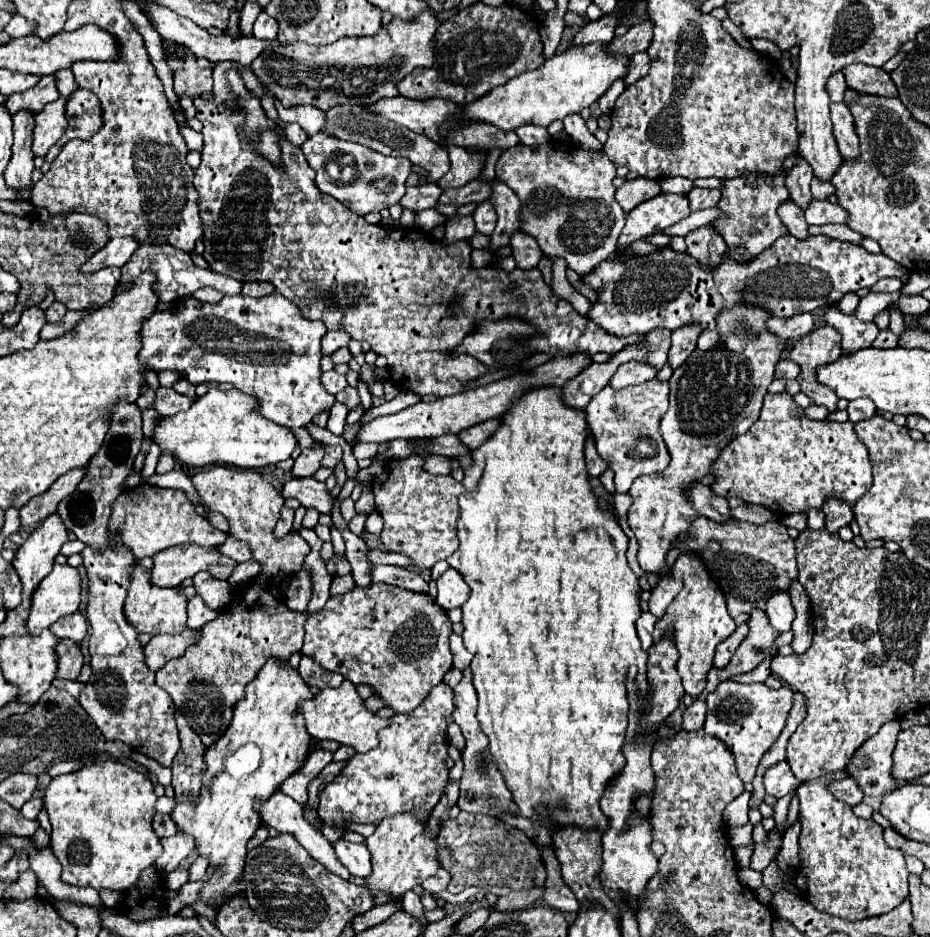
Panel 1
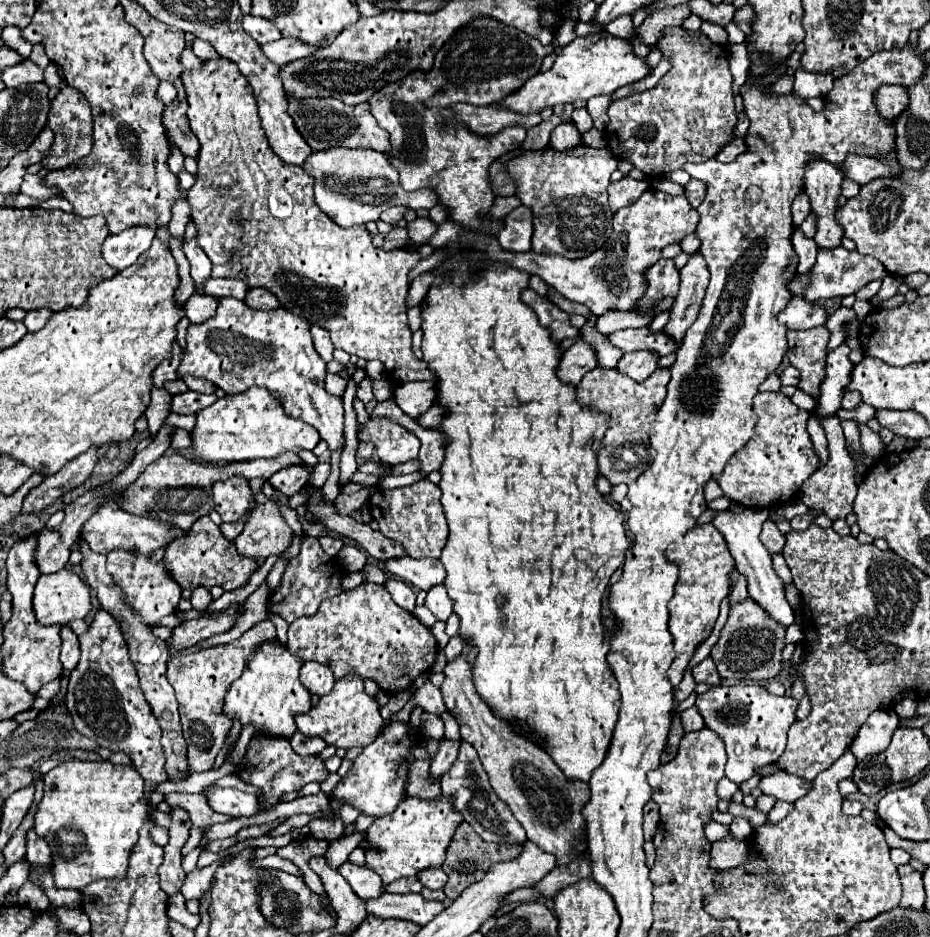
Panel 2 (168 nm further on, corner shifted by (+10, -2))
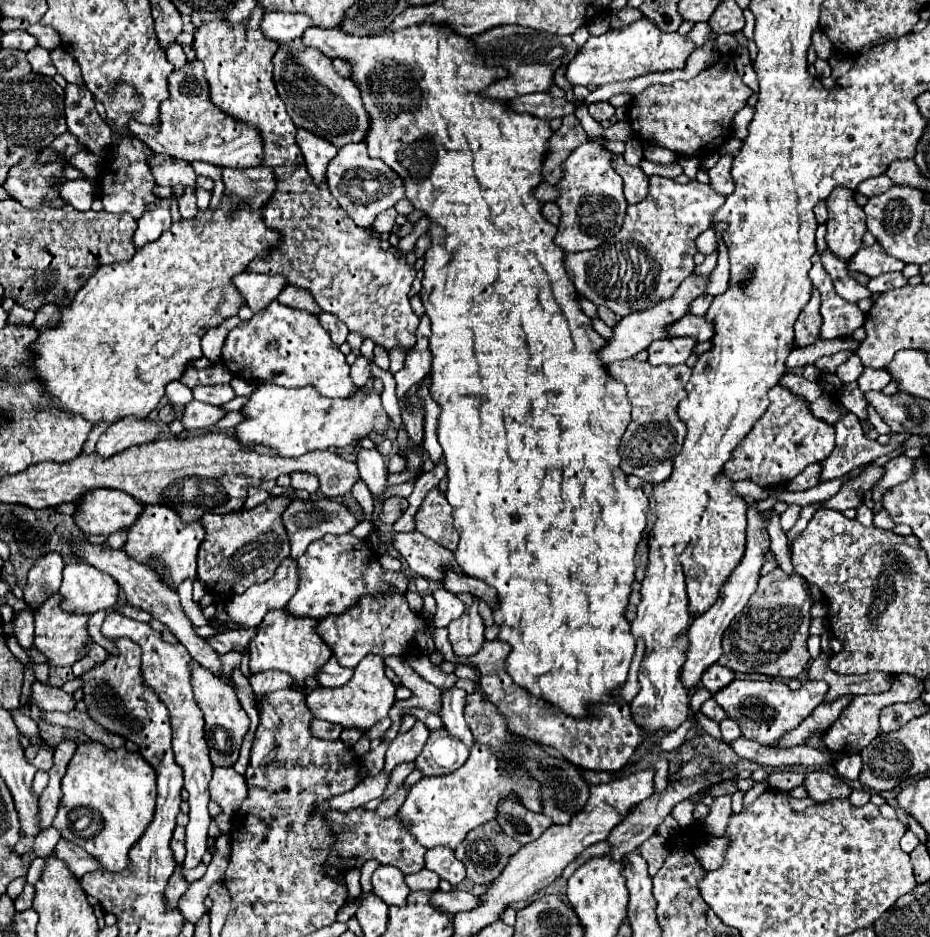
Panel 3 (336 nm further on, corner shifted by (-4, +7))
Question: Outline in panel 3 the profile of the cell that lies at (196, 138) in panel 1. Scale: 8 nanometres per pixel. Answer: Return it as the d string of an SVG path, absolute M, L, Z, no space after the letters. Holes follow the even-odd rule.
M264 166L260 168L248 168L248 170L238 170L238 168L222 168L222 180L226 184L226 196L222 198L222 204L216 212L206 210L204 214L198 214L196 220L180 220L176 224L172 224L158 240L142 246L142 250L136 252L136 256L130 262L114 262L108 266L100 266L100 270L90 278L90 282L86 282L86 286L82 286L76 296L72 298L72 302L68 306L60 306L60 322L56 326L44 326L40 328L40 336L36 342L30 344L30 350L34 354L32 362L30 362L30 370L36 374L40 386L44 388L44 396L48 400L58 402L58 408L66 414L78 416L82 414L82 418L86 418L90 424L98 426L98 424L114 424L126 416L134 416L138 420L146 418L162 400L164 396L164 388L168 382L178 380L182 376L182 372L186 370L186 364L190 360L196 360L202 356L202 348L200 348L200 338L206 334L208 328L218 326L222 320L226 320L228 316L238 314L238 308L244 304L242 296L238 296L236 286L232 284L232 274L240 274L246 270L248 262L260 254L264 254L268 248L272 248L278 242L278 234L276 230L264 226L262 216L258 212L258 208L262 206L262 202L266 202L266 198L274 192L274 174L270 174L270 170L266 170ZM240 204L248 204L248 208L238 210L232 214L234 208L238 208Z

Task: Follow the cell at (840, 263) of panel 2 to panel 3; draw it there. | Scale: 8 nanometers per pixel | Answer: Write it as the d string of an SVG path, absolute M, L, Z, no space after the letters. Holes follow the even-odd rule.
M874 244L874 246L862 246L848 262L846 262L848 272L862 272L870 278L876 278L880 274L886 272L894 272L894 270L902 270L904 264L896 258L892 258L890 254L886 254L882 250L882 246Z

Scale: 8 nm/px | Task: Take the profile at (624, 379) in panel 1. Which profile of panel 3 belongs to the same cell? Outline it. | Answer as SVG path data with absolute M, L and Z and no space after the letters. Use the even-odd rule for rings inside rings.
M664 338L664 340L654 340L648 346L648 362L652 366L682 364L692 354L694 346L696 346L694 338Z

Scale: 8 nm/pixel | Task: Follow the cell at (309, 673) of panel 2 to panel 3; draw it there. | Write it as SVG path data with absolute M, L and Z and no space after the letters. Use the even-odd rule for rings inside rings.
M332 656L330 662L324 666L322 674L318 674L318 682L320 682L322 686L330 686L330 688L334 688L334 686L344 686L350 678L352 678L352 670L340 666L334 656Z

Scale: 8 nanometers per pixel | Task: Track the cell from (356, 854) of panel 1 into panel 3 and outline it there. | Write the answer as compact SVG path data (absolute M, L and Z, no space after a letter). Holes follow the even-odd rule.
M378 866L372 874L372 890L386 904L404 906L410 888L404 882L404 874L394 866Z

